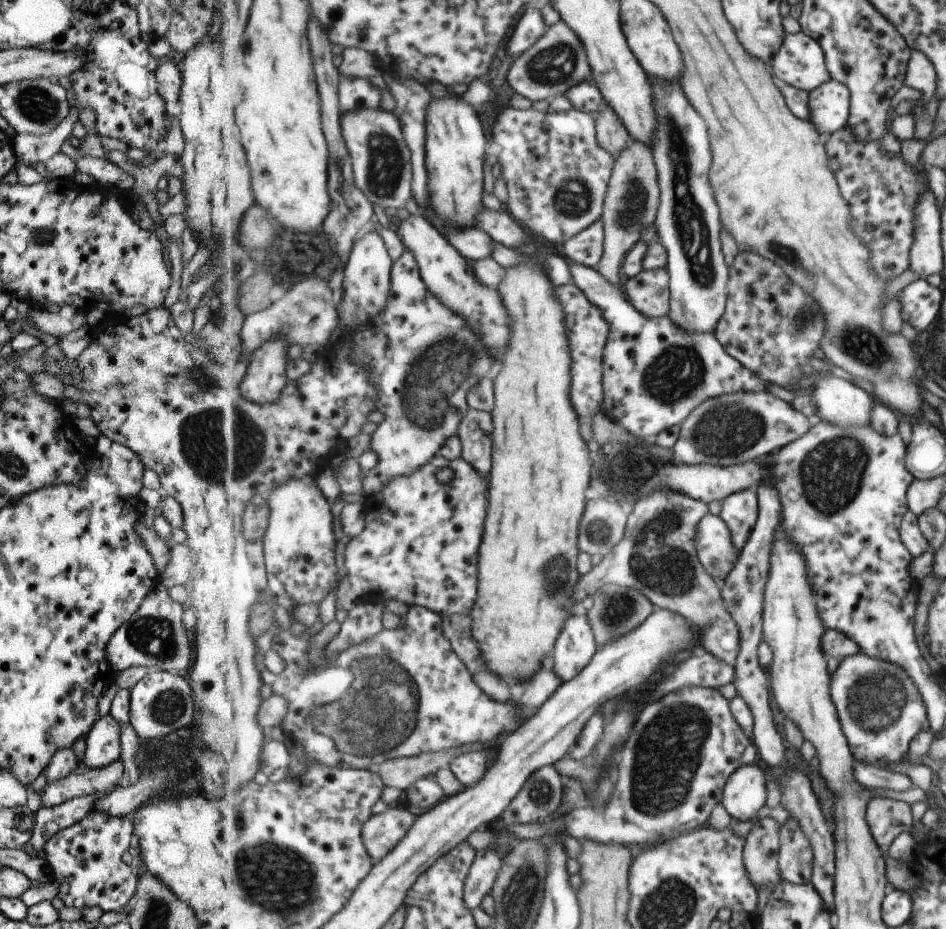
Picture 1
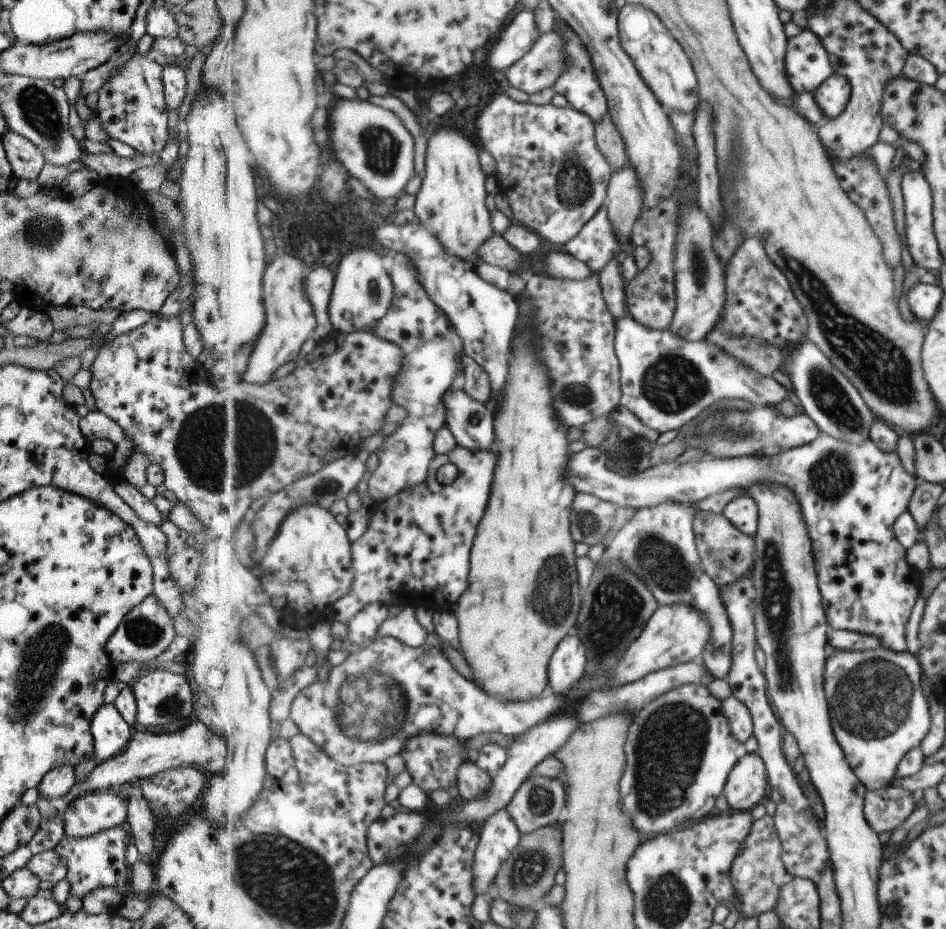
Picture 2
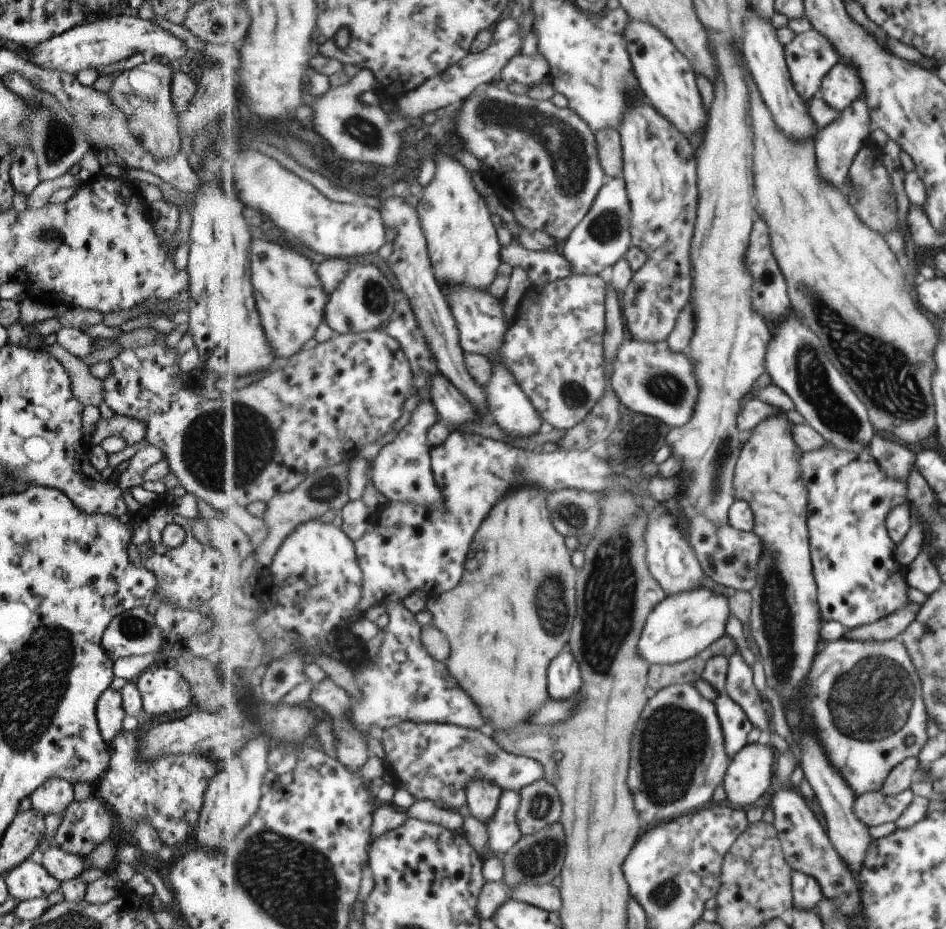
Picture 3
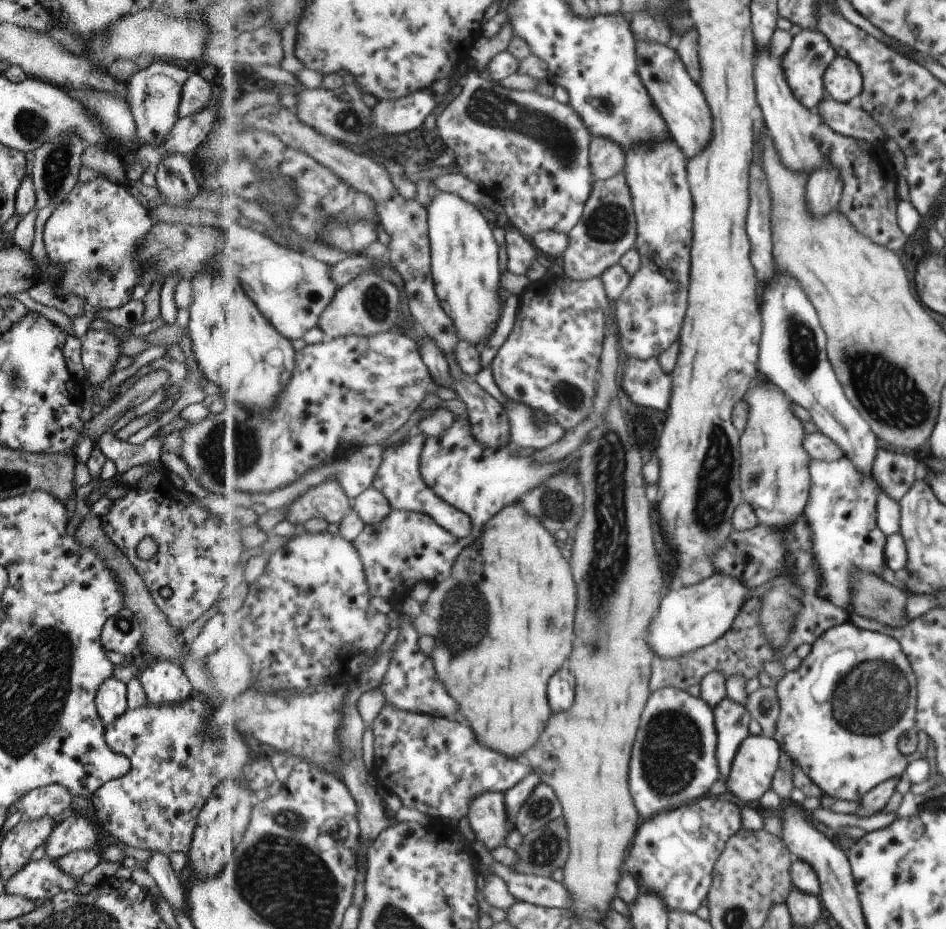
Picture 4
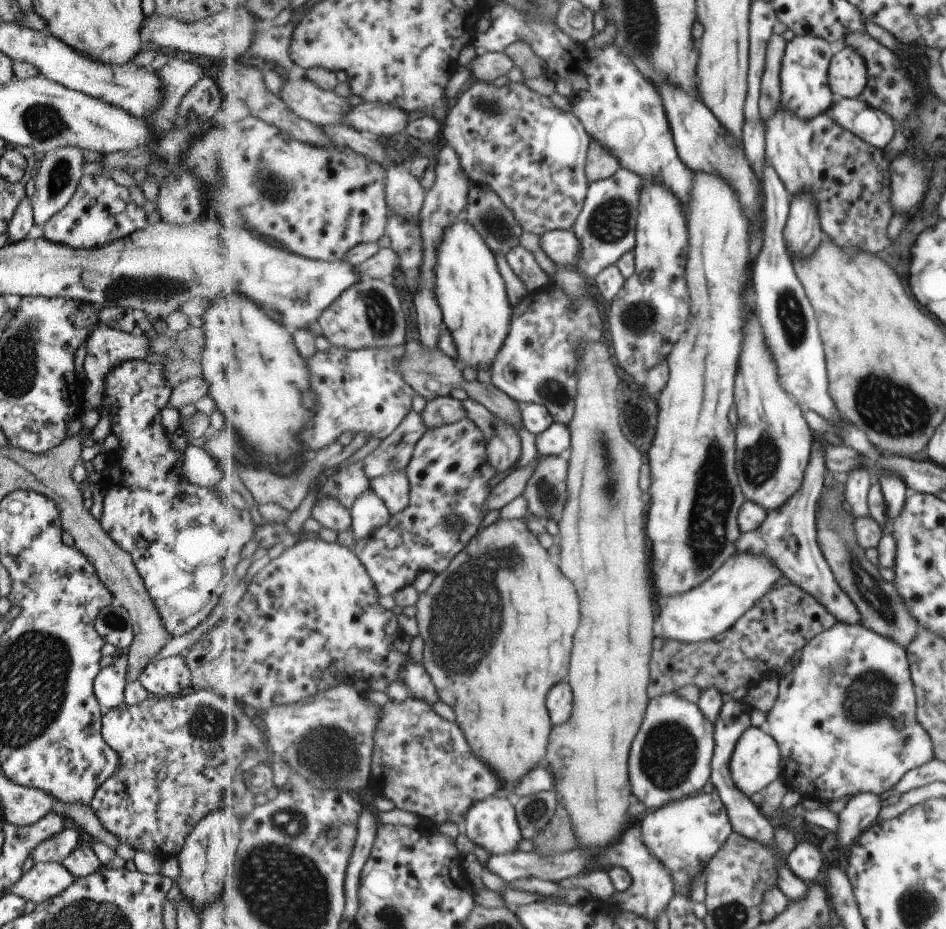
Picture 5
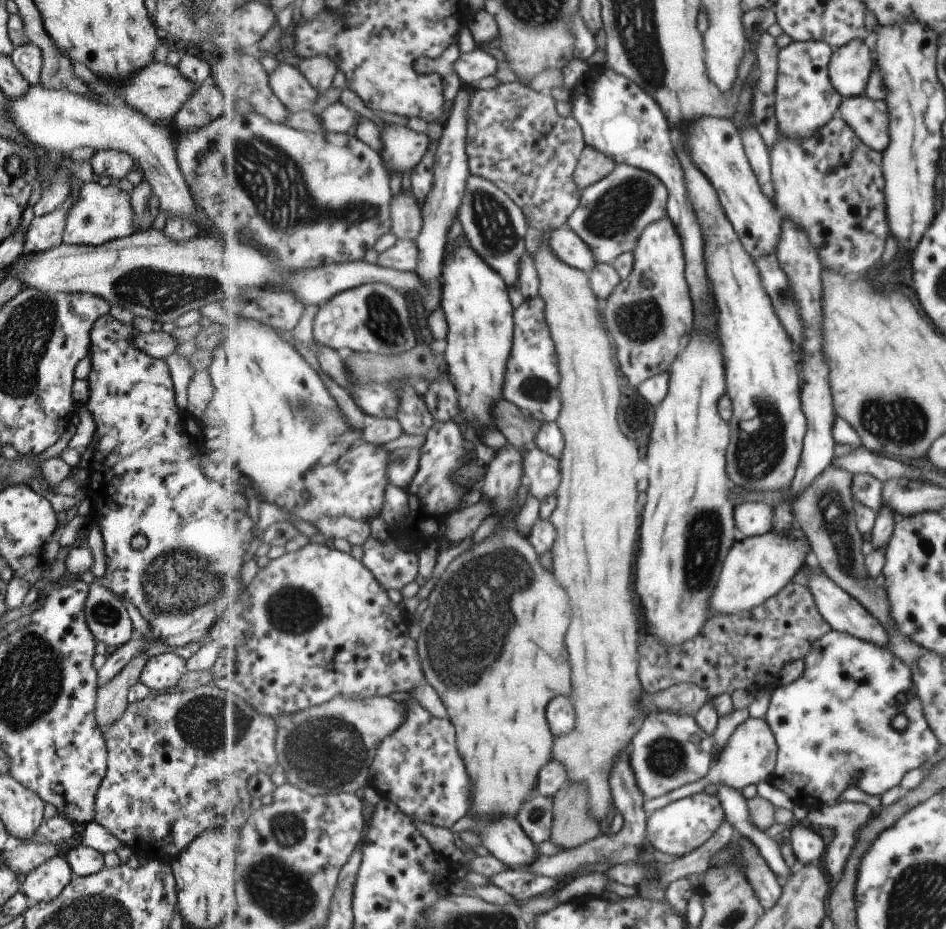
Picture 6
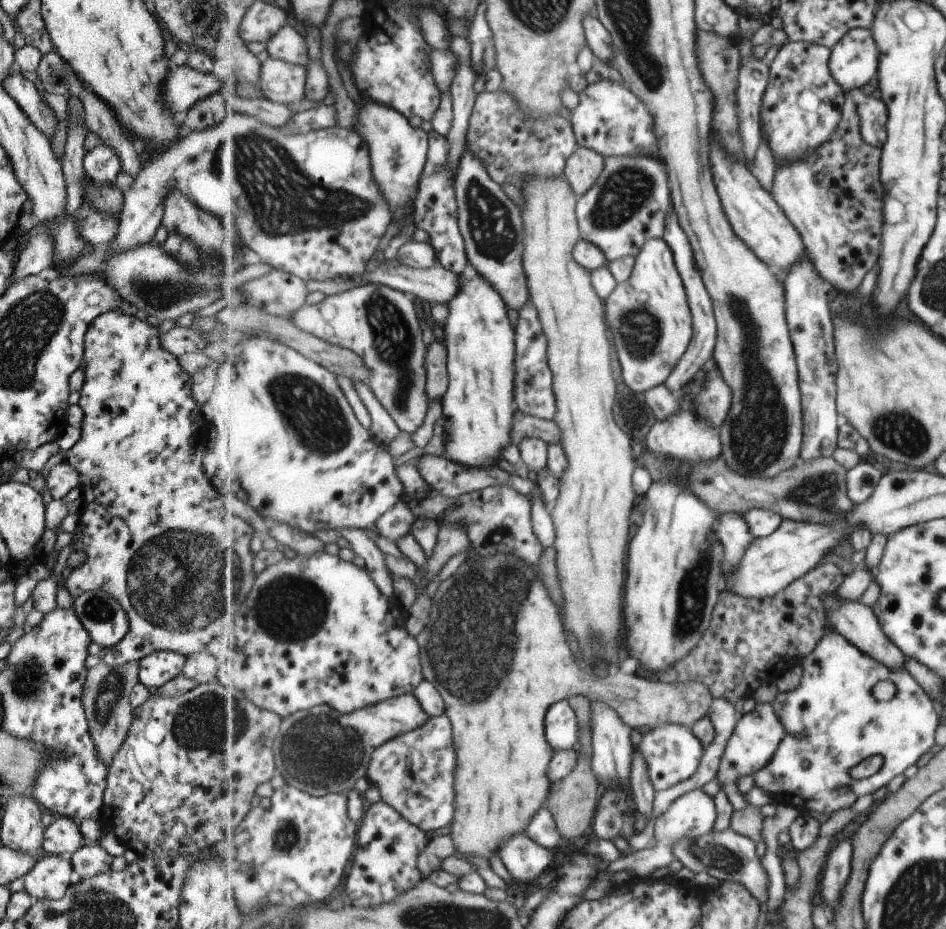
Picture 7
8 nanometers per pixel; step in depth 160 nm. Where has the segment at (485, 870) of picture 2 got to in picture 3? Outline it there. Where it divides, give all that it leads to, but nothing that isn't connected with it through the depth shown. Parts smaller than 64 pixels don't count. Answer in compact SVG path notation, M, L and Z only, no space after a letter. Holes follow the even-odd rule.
M504 791L496 816L493 816L493 819L489 820L488 824L491 856L483 854L487 859L505 855L521 840L523 834L518 822L520 805L521 796L519 791Z

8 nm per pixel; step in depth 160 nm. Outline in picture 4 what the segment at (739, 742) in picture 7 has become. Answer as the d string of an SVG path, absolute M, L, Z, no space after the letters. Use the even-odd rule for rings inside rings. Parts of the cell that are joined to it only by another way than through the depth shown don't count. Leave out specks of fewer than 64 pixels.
M750 735L737 752L731 774L729 774L728 791L743 802L759 802L761 796L772 789L772 783L779 770L781 746L773 737Z

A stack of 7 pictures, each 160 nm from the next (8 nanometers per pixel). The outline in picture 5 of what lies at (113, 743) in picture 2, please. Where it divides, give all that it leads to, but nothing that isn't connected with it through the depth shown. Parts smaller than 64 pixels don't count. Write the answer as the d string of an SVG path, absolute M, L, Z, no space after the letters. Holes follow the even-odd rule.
M124 653L114 656L111 666L101 668L93 682L93 696L101 710L106 712L123 704L123 690L126 684L126 659Z

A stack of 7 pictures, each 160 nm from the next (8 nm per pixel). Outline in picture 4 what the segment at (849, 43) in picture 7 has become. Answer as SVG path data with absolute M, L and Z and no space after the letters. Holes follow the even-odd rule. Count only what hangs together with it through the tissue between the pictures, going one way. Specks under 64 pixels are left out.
M839 54L825 74L824 84L827 98L843 104L864 92L864 76L861 74L860 65Z

